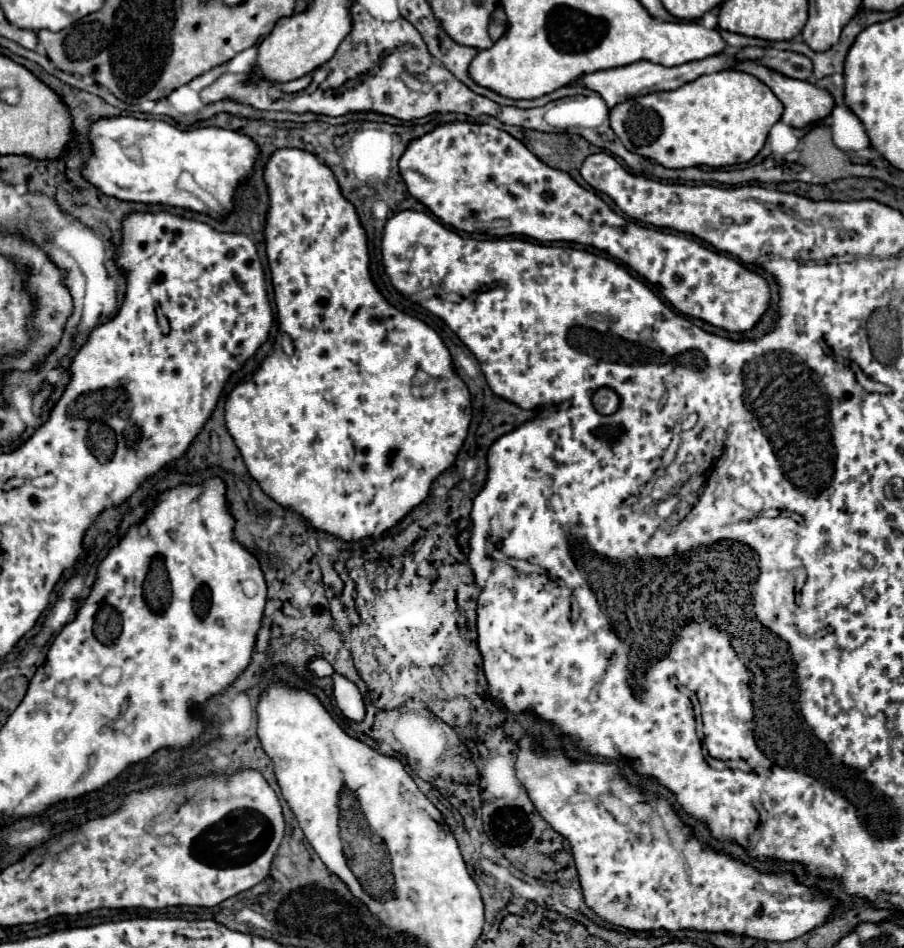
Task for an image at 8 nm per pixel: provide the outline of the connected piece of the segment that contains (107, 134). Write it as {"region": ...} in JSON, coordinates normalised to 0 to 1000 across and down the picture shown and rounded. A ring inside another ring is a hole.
{"region":[[[146,122],[111,124],[102,129],[97,146],[102,152],[102,162],[91,175],[91,186],[111,203],[131,211],[228,224],[237,231],[243,231],[259,222],[259,198],[279,184],[279,175],[285,167],[283,150],[265,139],[239,133],[199,137],[181,127],[153,127]]]}

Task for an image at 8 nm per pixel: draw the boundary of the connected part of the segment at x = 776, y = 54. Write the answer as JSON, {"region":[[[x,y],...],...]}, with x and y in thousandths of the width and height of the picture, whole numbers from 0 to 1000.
{"region":[[[821,51],[816,55],[816,61],[830,61],[838,63],[841,68],[874,80],[883,84],[894,84],[898,78],[898,65],[889,57],[869,55],[869,53],[856,53],[856,51]]]}

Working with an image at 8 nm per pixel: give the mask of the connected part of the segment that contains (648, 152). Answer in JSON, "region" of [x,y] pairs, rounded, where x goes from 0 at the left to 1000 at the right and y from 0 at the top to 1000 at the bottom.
{"region":[[[801,74],[801,76],[779,78],[748,95],[723,97],[692,105],[675,116],[675,133],[697,160],[719,167],[737,177],[761,177],[761,175],[796,177],[796,175],[830,171],[843,158],[852,135],[863,127],[865,118],[867,118],[865,108],[836,80],[816,74]]]}

